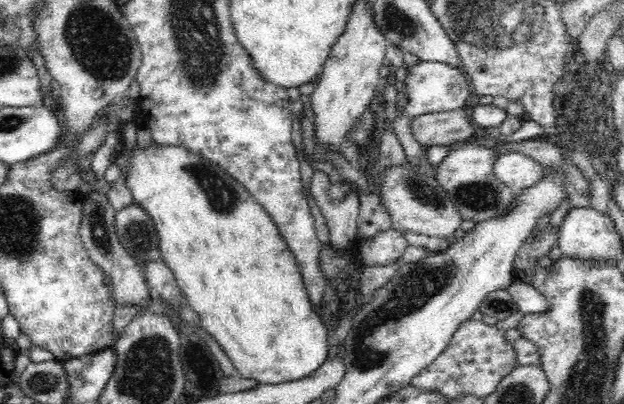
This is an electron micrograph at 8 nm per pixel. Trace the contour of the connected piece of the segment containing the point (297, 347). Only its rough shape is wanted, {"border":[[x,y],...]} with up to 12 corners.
{"border":[[120,147],[202,327],[261,384],[328,355],[278,226],[222,166]]}

